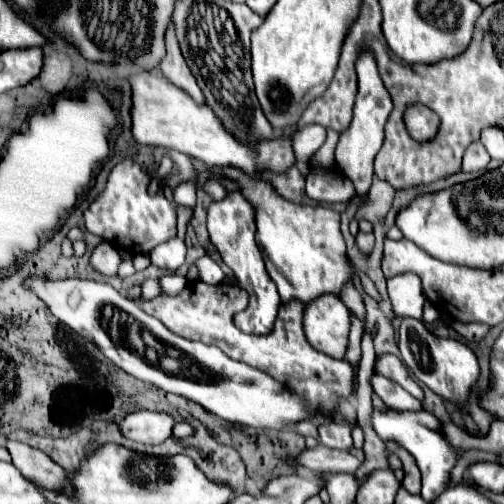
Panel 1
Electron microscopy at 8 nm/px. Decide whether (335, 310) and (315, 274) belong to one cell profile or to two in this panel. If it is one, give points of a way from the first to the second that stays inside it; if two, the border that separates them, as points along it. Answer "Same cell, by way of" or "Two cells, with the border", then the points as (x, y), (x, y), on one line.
Two cells, with the border (305, 308), (313, 300), (315, 300), (315, 298), (323, 296), (323, 294), (334, 294), (335, 296), (340, 297)

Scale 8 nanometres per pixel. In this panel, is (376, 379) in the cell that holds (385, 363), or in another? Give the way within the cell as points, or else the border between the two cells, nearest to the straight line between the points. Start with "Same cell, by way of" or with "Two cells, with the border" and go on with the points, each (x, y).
Two cells, with the border (374, 373), (382, 374), (394, 380), (409, 394), (412, 394), (421, 401)

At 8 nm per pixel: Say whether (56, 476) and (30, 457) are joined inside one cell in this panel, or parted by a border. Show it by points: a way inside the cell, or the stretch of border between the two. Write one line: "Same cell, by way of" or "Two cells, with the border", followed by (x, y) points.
Same cell, by way of (50, 479)

